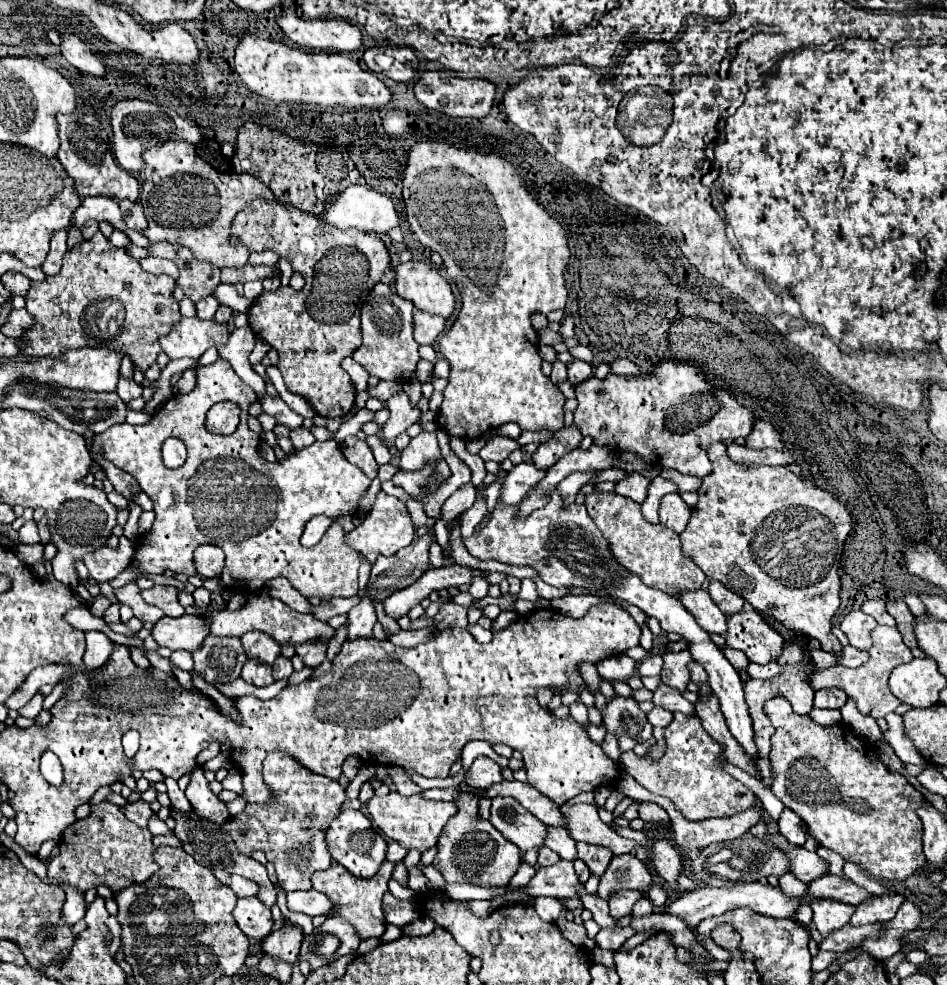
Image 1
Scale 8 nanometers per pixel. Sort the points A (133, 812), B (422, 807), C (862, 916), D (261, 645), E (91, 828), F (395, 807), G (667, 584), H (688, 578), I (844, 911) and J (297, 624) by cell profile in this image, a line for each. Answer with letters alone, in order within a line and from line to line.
A
B F
C
D
E
G H
I
J

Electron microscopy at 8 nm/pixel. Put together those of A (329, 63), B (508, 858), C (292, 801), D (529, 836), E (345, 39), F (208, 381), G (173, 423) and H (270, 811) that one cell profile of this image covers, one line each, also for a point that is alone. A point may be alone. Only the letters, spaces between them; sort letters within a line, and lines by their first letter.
A
B
C H
D
E
F G

